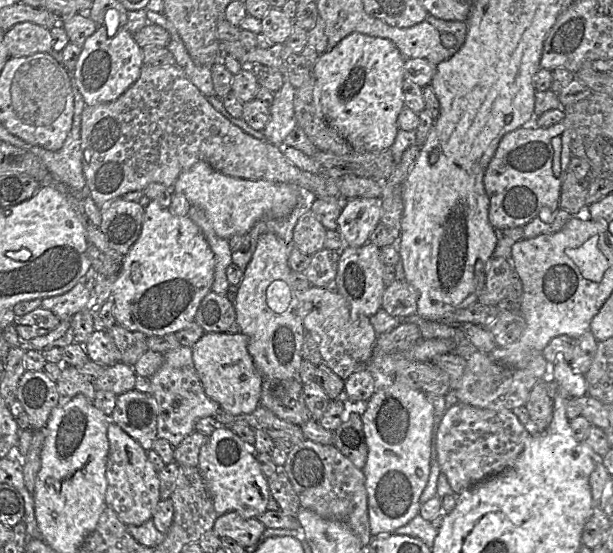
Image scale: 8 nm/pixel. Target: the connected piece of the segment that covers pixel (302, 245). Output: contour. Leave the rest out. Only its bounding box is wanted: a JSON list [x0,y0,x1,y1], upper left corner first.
[293,210,327,256]

